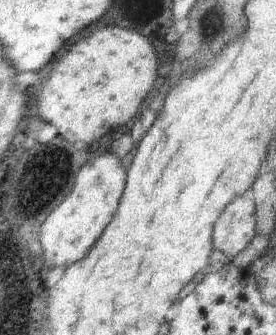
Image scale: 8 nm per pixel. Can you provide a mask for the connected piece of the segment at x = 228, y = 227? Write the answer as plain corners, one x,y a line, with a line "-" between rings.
248,192
235,198
214,225
215,248
230,258
240,254
255,237
256,217
256,207

